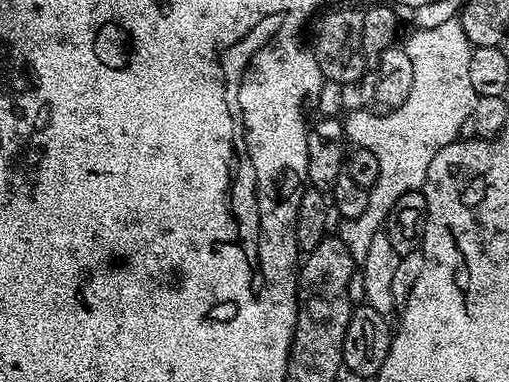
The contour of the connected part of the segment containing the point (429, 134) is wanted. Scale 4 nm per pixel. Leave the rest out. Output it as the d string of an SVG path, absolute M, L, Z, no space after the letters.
M457 17L444 20L444 24L436 24L432 28L415 29L413 33L404 42L408 60L412 60L412 88L404 104L386 114L374 114L373 117L369 109L357 108L344 118L345 141L351 147L371 151L379 165L379 175L369 189L368 208L364 208L359 218L345 219L342 227L336 230L337 237L342 239L358 264L364 262L372 238L385 227L386 217L396 200L405 193L421 191L425 187L432 156L436 156L440 148L459 141L461 134L458 133L465 126L467 129L479 98L468 77L472 47Z

